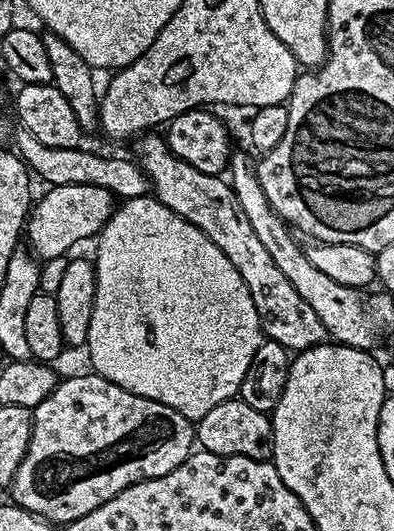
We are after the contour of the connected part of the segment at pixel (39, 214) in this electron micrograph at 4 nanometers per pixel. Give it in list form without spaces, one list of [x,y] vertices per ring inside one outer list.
[[[54,185],[43,190],[38,200],[33,204],[26,222],[26,245],[33,257],[41,262],[49,261],[55,257],[64,257],[71,254],[79,241],[95,238],[106,227],[106,223],[114,212],[114,198],[109,189],[97,185]]]

